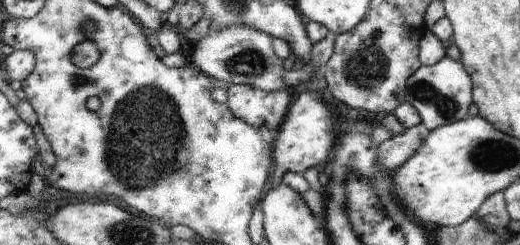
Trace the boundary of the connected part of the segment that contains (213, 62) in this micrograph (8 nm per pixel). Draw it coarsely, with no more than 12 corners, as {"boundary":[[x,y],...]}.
{"boundary":[[233,23],[196,45],[220,85],[287,89],[275,39]]}

